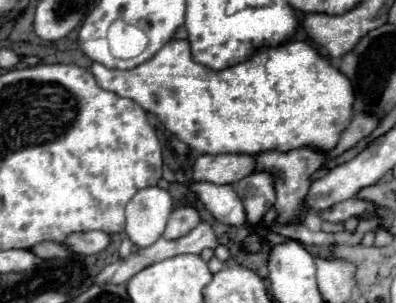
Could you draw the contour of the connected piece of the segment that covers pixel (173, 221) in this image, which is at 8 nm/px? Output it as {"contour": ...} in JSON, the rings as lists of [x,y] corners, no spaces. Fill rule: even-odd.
{"contour":[[[190,204],[188,206],[178,206],[170,214],[168,226],[164,230],[164,238],[168,238],[168,240],[182,238],[184,234],[192,232],[198,224],[200,224],[200,214],[194,206],[190,206]]]}

